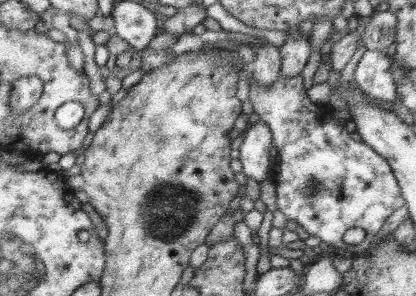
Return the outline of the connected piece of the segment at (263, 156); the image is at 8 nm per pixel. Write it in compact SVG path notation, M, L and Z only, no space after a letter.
M263 121L251 123L239 147L243 173L251 179L261 183L267 177L271 168L272 158L269 148L273 145L270 127Z

